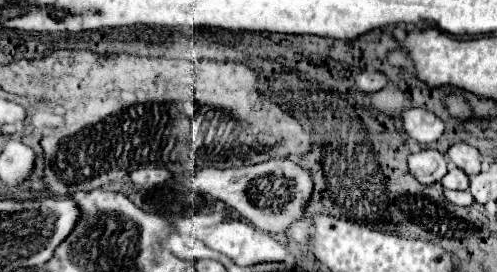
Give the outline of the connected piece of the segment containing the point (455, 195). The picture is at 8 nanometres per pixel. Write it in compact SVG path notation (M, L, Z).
M445 190L445 198L457 206L471 206L473 204L473 196L469 192L461 192L461 190Z

